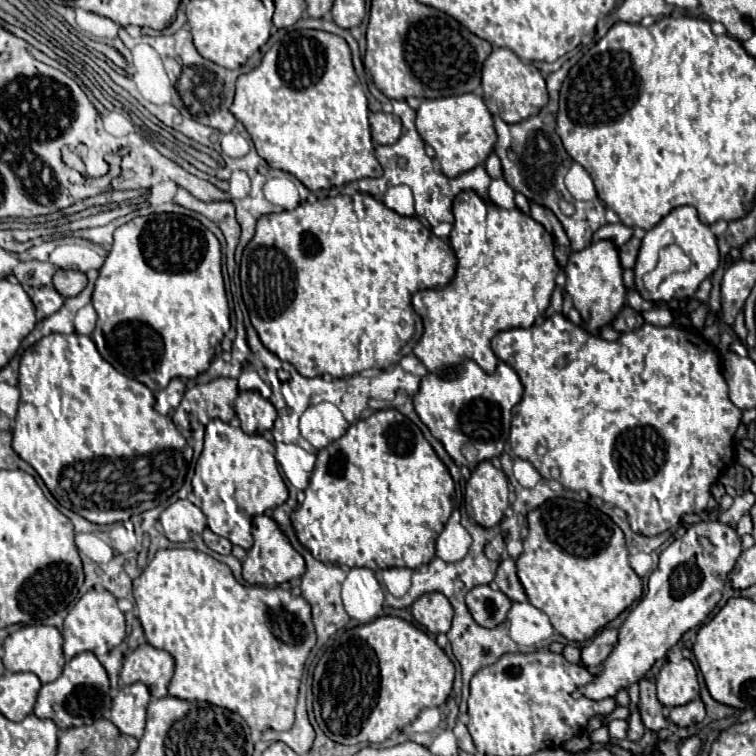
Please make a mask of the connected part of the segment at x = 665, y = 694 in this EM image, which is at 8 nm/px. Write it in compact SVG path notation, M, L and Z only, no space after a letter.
M689 659L677 663L667 661L657 675L657 699L665 707L687 705L699 697L699 681L695 665Z

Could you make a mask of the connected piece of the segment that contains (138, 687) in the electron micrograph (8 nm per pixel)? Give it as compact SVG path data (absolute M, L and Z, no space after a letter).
M143 683L121 687L111 703L111 723L125 735L141 739L145 729L145 711L151 701Z

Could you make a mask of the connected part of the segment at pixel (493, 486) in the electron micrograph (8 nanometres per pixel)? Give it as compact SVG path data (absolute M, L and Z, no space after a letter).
M481 461L465 491L465 509L471 521L487 529L497 527L509 507L509 483L501 469L493 467L491 461Z

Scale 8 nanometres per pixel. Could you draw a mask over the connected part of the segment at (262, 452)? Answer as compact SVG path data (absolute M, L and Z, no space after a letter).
M211 419L205 427L205 447L197 459L188 500L199 505L213 533L227 537L233 545L251 549L251 519L267 509L283 505L289 497L287 485L275 461L275 447L261 435L247 435L221 419Z

